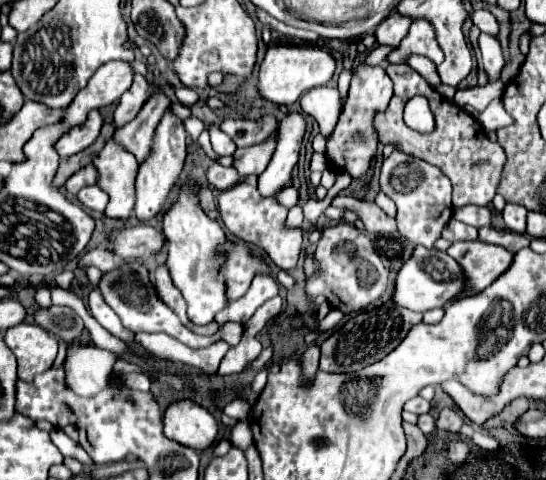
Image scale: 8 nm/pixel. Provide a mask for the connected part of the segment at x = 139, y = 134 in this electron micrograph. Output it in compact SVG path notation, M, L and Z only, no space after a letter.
M156 86L156 92L146 100L138 116L130 120L128 124L124 124L122 128L116 128L114 132L116 140L120 140L120 144L124 144L124 148L128 148L128 152L132 152L138 162L148 158L150 144L152 144L152 132L156 124L160 122L160 118L164 116L164 110L168 106L170 106L170 100L164 94L164 88Z

